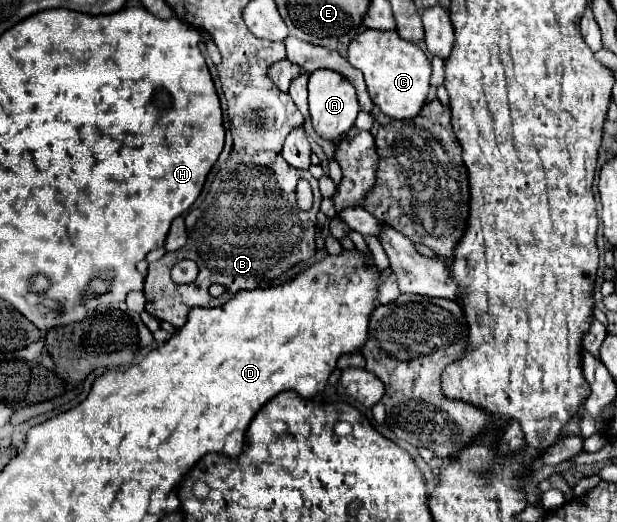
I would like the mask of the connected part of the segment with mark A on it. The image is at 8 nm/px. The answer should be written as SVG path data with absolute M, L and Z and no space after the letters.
M316 69L314 73L310 73L308 77L308 103L310 103L310 119L312 119L312 127L316 129L316 133L324 139L340 139L342 135L346 135L346 131L350 131L350 127L354 125L354 119L360 111L358 99L356 99L356 89L350 85L350 81L346 77L342 77L340 73L332 71L332 69Z

